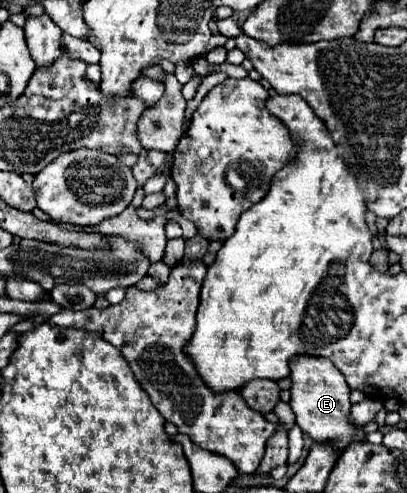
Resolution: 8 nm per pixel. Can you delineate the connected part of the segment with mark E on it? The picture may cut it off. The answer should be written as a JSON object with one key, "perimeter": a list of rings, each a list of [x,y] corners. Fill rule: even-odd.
{"perimeter":[[[295,355],[289,363],[291,367],[291,409],[295,413],[295,423],[301,431],[309,433],[311,439],[321,443],[333,443],[337,449],[345,449],[354,439],[355,429],[351,425],[351,390],[339,369],[325,357],[313,355]]]}

